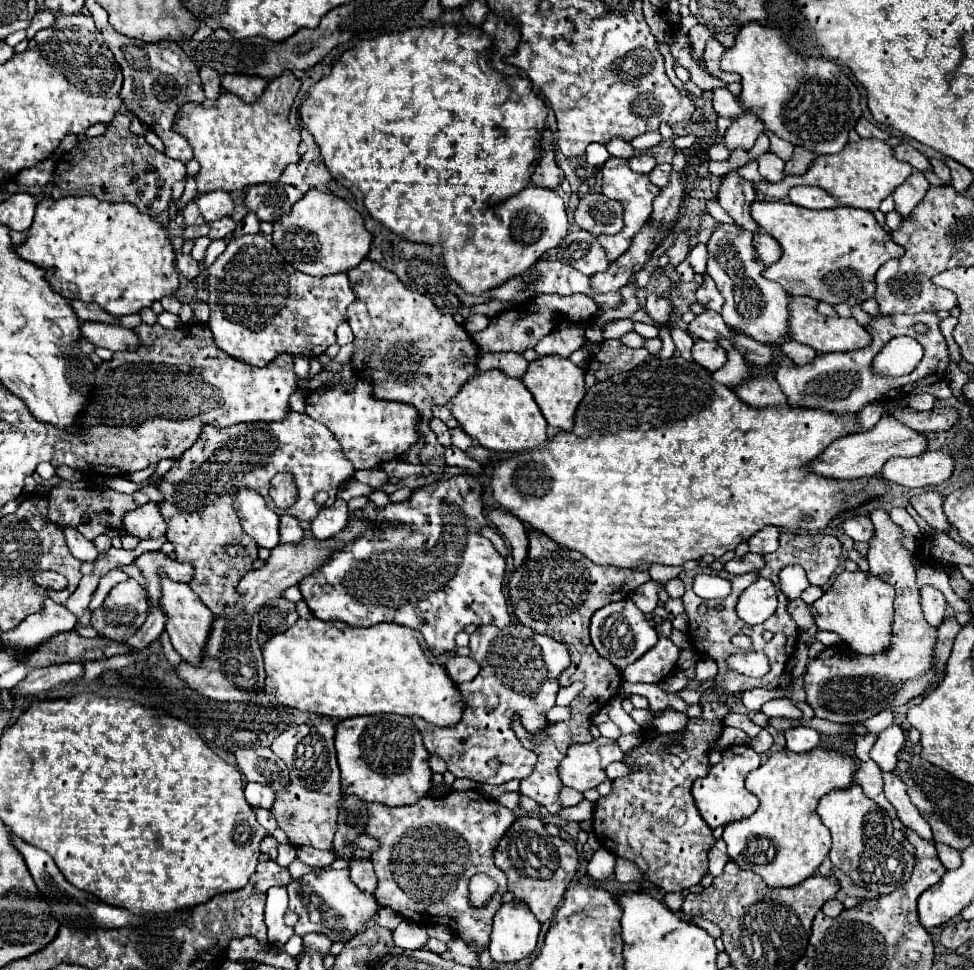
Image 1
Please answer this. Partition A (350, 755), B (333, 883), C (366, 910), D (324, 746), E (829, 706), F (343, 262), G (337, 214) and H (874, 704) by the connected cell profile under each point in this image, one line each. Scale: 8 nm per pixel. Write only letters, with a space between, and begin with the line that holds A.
A
B C
D
E H
F G

